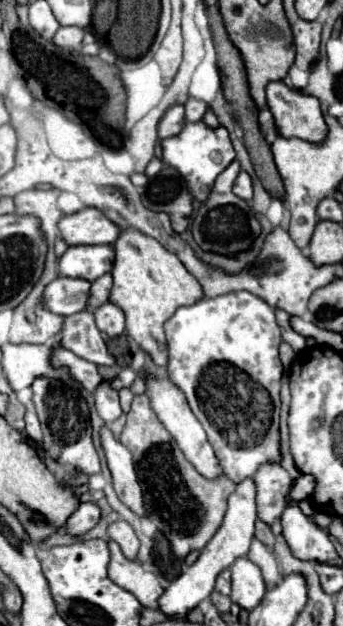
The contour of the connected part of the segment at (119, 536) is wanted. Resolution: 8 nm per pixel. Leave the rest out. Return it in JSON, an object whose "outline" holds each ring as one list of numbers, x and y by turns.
{"outline":[[114,521,108,525,108,537,114,539,124,557,130,559,130,561,136,561,136,555,138,555,138,537,134,533,134,529,126,523,126,521]]}

